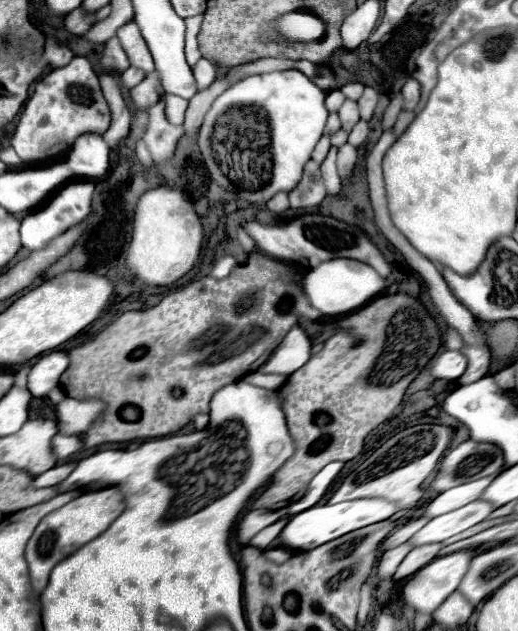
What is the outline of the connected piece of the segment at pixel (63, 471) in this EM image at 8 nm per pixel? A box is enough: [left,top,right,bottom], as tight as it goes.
[33,462,77,488]

